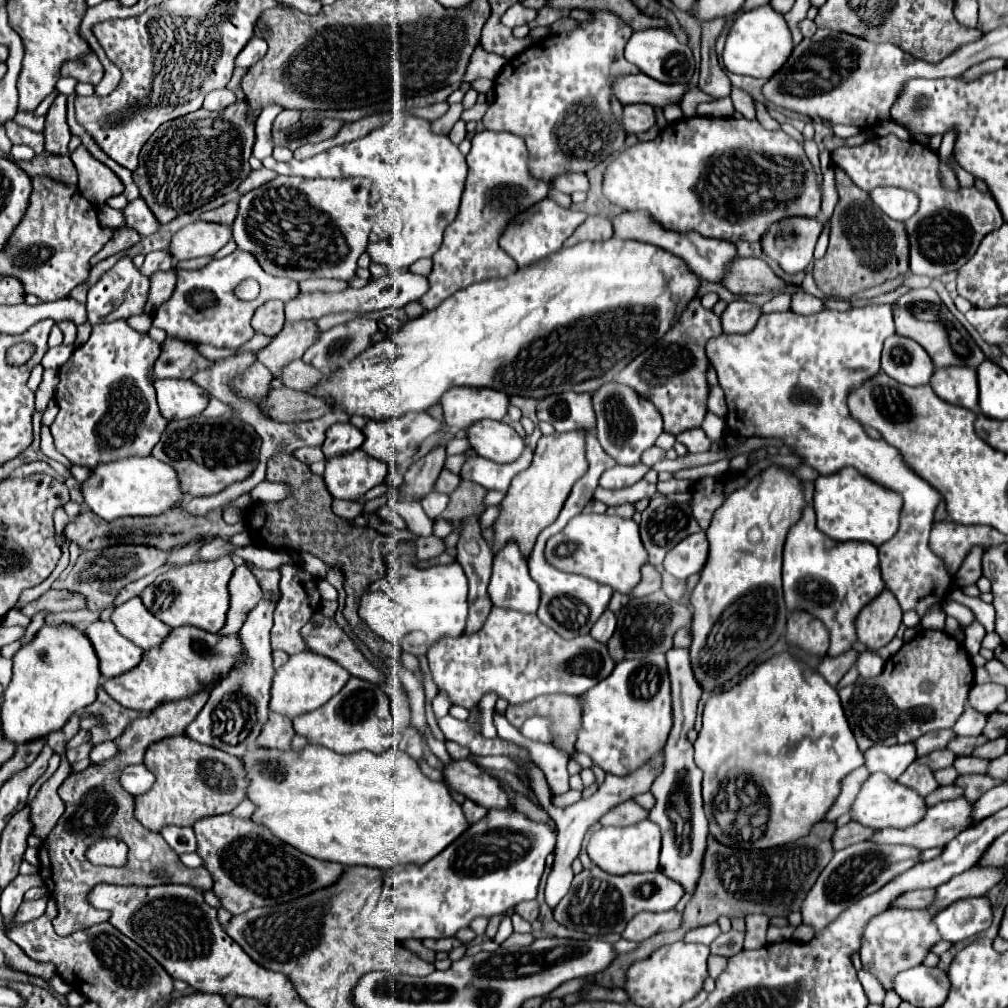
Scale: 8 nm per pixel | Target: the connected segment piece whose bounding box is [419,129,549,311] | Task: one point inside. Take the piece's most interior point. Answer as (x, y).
(499, 186)

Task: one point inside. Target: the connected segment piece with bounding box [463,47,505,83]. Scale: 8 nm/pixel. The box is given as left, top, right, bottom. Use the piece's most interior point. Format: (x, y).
(483, 64)

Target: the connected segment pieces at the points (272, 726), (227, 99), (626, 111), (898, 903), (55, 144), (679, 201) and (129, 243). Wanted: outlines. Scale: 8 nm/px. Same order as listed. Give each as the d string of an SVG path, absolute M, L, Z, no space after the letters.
M269 713L269 721L265 723L257 745L261 747L277 747L277 749L289 749L291 739L295 735L295 729L291 725L293 721L289 717L283 717L279 713Z
M217 89L217 91L211 91L205 97L203 107L209 109L209 111L221 111L221 109L229 107L233 101L237 101L237 97L235 97L233 91L229 91L229 89Z
M639 103L639 105L623 105L621 125L625 125L627 133L643 133L649 131L655 123L655 113L651 105Z
M923 889L923 891L909 891L897 897L889 907L901 907L901 909L925 909L933 897L935 889Z
M59 93L45 115L45 151L53 155L69 155L71 131L67 125L67 97Z
M691 117L667 125L651 141L637 141L613 159L603 177L605 197L625 211L647 211L673 231L697 231L723 241L759 241L765 229L789 215L815 217L821 209L815 171L801 145L785 131L767 131L745 117Z
M129 227L119 229L119 231L105 243L105 247L103 247L97 255L91 257L91 265L97 265L99 261L103 261L103 259L107 259L107 257L111 257L111 255L117 255L117 253L121 253L121 251L133 247L135 243L139 243L139 239L141 239L141 235L139 235L137 231L133 231L133 229L129 229Z

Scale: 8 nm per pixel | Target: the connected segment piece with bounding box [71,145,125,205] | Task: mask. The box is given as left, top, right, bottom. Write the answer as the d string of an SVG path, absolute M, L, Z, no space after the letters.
M83 145L73 151L71 159L79 173L79 189L93 205L103 205L109 197L123 193L123 181L105 167L105 163L97 161Z

